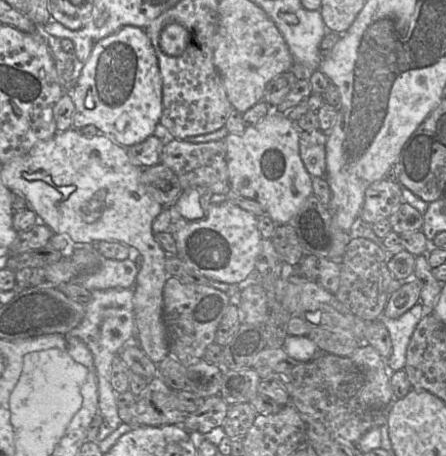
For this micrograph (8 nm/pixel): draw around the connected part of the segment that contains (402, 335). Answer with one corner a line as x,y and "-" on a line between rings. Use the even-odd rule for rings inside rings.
419,302
396,319
384,315
381,317
392,344
392,352
387,364
393,371
404,370
407,346
417,324
426,312
427,309

